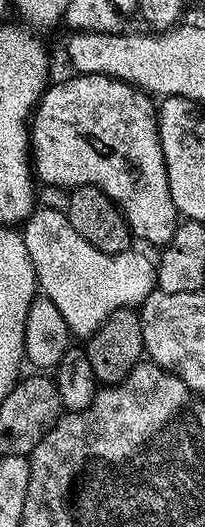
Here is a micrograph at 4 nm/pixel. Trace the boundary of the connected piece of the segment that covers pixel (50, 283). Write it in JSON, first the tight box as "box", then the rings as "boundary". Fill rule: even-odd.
{"box":[21,208,158,338],"boundary":[[[36,208],[25,220],[21,232],[25,247],[28,248],[30,261],[34,265],[36,284],[40,292],[57,307],[57,311],[61,312],[61,317],[70,327],[72,336],[76,338],[90,338],[113,311],[142,306],[144,299],[157,287],[158,270],[152,258],[150,260],[137,249],[118,252],[117,255],[98,251],[97,247],[93,247],[87,239],[82,238],[74,230],[66,212],[60,208],[59,210]]]}

